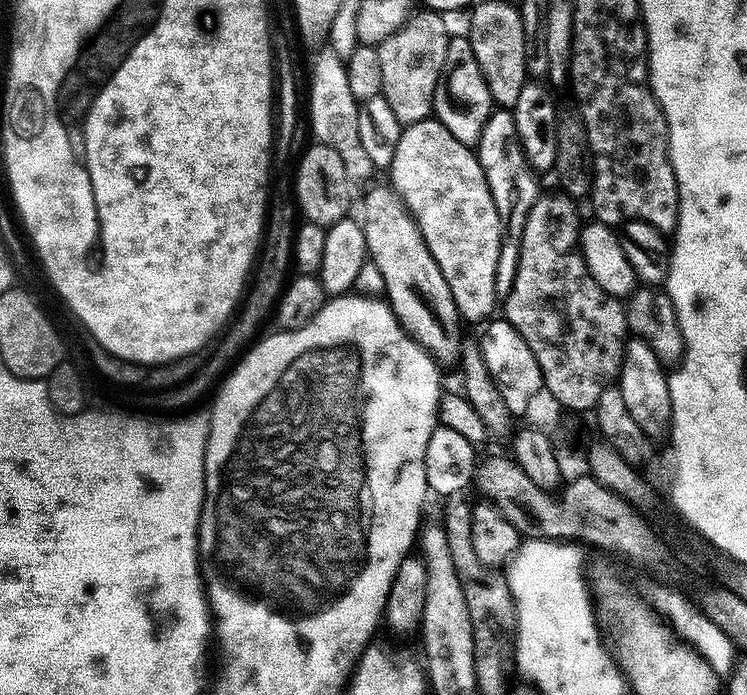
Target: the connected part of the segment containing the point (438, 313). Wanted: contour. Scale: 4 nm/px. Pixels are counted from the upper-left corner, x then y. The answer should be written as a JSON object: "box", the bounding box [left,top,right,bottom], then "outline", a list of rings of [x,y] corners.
{"box":[362,187,462,365],"outline":[[[391,187],[376,188],[369,194],[364,204],[362,227],[371,263],[382,270],[386,300],[400,325],[437,365],[455,365],[462,355],[462,321],[450,294],[450,286],[446,278],[442,278],[438,262],[434,262],[415,222]]]}

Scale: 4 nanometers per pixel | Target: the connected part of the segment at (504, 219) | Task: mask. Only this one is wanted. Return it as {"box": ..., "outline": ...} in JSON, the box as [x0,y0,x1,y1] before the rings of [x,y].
{"box":[474,110,538,298],"outline":[[[508,110],[493,111],[492,117],[482,130],[480,142],[475,145],[474,151],[480,158],[484,177],[490,186],[490,194],[494,198],[494,206],[498,210],[502,231],[498,266],[496,267],[496,294],[497,297],[507,298],[512,284],[516,281],[516,271],[520,265],[520,247],[522,246],[522,234],[526,230],[526,218],[538,199],[536,182],[532,178],[533,173],[528,167],[520,139],[516,133],[515,115]]]}

